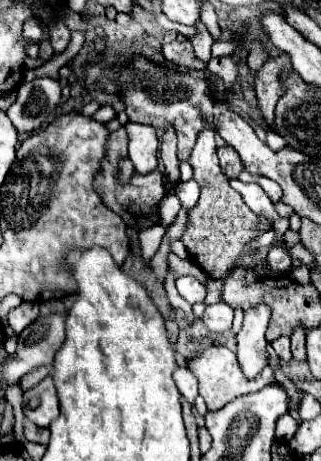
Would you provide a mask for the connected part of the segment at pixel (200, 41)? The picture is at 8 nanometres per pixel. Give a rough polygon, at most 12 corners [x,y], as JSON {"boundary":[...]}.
{"boundary":[[200,19],[194,23],[196,33],[190,37],[194,53],[208,63],[212,39]]}

